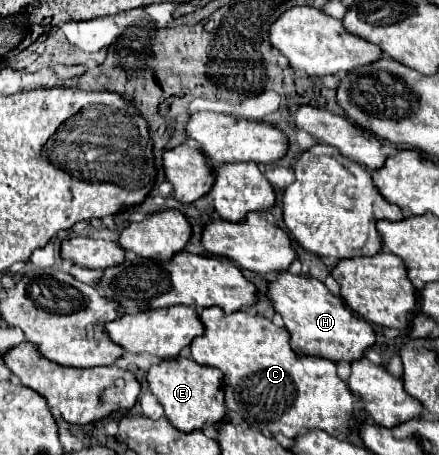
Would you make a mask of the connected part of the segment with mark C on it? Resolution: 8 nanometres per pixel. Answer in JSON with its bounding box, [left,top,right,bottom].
[190,308,360,438]

